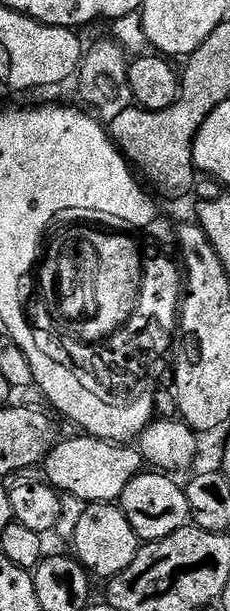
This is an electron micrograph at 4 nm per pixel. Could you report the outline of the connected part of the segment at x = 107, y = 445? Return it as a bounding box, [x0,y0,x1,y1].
[41,436,144,504]

